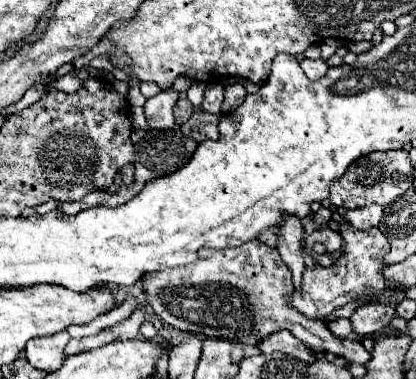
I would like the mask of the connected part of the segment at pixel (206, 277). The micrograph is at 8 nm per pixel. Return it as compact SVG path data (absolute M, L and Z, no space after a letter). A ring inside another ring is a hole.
M257 238L236 248L216 250L203 247L194 263L176 268L162 267L144 275L140 281L146 301L154 313L164 323L170 323L188 335L258 345L264 337L288 329L296 339L314 351L330 351L350 363L366 363L370 359L370 353L362 347L362 343L338 339L326 325L310 325L302 313L288 305L286 295L294 291L290 269L282 263L276 248L265 245ZM190 286L192 293L184 293L182 287Z

